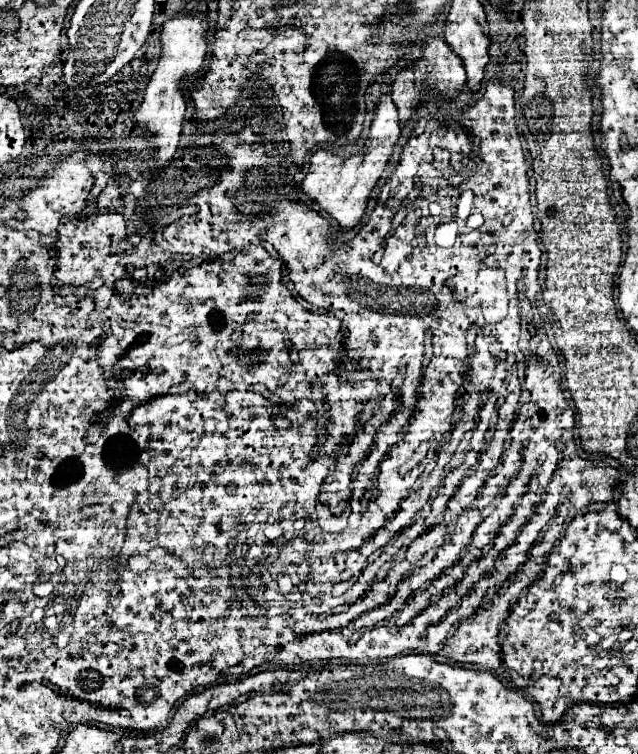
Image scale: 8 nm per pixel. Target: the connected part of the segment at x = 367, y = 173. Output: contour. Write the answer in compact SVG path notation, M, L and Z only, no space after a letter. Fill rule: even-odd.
M385 94L385 96L381 96L381 102L377 106L375 120L369 130L369 140L365 140L363 152L359 156L341 158L341 156L333 156L329 150L317 150L311 156L309 172L305 174L305 180L301 184L303 192L309 196L309 200L317 202L327 214L331 214L331 218L335 218L339 222L341 230L351 230L363 218L369 196L391 158L391 152L393 152L393 146L395 146L399 134L401 134L401 128L397 124L395 104L393 104L391 96Z

